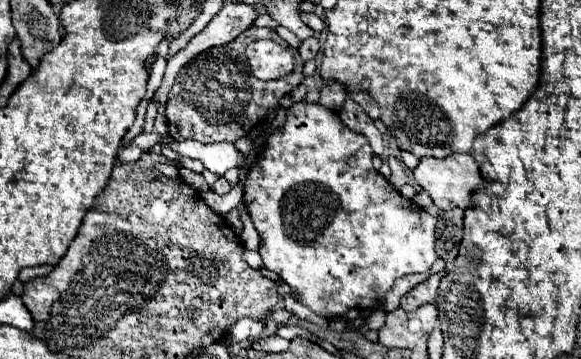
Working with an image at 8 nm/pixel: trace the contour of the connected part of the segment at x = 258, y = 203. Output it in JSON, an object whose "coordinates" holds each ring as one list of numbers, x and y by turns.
{"coordinates":[[294,103,288,113,286,113,286,121,282,127,276,127,268,133,266,137,266,143,258,149,256,153,256,161,250,165,248,169,248,177,244,181,244,203,246,203,246,209,252,217,252,223,254,223,254,229,260,233,260,237,264,239,264,245,260,247,260,255,264,259,264,265,266,269,278,273,282,277,284,283,290,285,290,289,294,289,298,293,298,301,304,303,306,307,310,307,316,315,320,317,340,317,342,313,346,313,348,309,372,309,374,305,380,307,384,303,384,297,386,293,390,291,390,287,394,285,394,281,398,277,404,277,404,275,410,275,410,273,426,273,434,261,438,259,436,255,436,235,434,235,434,229,436,229,436,217,430,215,428,211,424,211,420,205,416,205,414,201,408,201,404,199,372,165,372,159,374,159,374,153,372,153,372,147,368,143,368,139,360,133,354,133,350,131,340,115,320,103]]}

